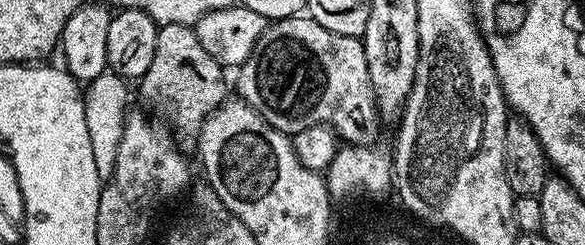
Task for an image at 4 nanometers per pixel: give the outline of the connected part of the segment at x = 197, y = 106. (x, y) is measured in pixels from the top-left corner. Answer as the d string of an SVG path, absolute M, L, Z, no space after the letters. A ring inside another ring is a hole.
M165 25L159 27L157 33L157 49L153 53L153 65L138 80L139 91L151 103L160 103L167 110L167 115L171 118L170 126L180 131L183 135L198 136L203 122L217 110L224 99L229 95L229 79L226 79L225 69L213 57L209 57L209 52L197 41L197 33L191 25Z

